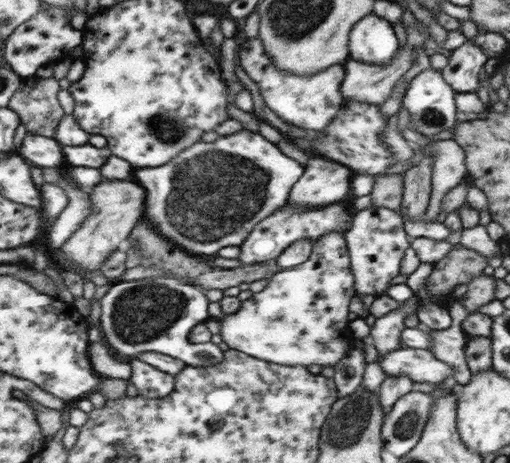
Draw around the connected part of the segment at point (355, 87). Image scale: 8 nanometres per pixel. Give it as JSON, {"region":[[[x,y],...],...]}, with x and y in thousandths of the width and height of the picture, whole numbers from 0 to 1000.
{"region":[[[816,43],[814,54],[794,60],[796,95],[788,99],[786,110],[778,110],[778,119],[763,130],[761,138],[735,140],[725,136],[708,136],[696,130],[678,130],[673,138],[676,149],[676,168],[669,177],[669,205],[678,218],[706,218],[722,225],[743,229],[767,201],[769,188],[786,162],[792,162],[804,145],[810,143],[810,112],[820,102],[829,102],[839,80],[839,65],[827,54],[827,48]]]}

